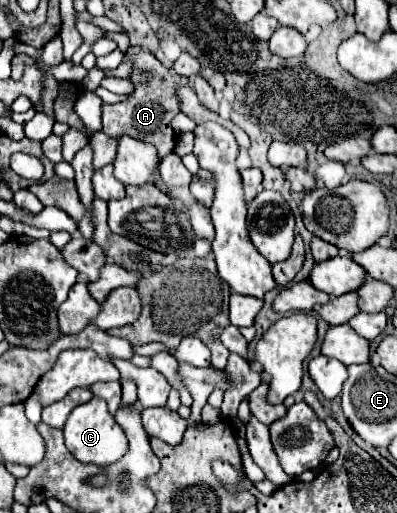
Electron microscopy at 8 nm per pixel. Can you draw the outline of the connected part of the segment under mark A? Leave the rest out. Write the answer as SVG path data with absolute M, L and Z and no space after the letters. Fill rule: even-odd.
M130 47L126 57L134 62L129 78L134 82L135 90L122 104L104 104L102 106L102 112L104 112L102 114L102 122L104 122L102 132L112 138L120 138L120 136L128 134L132 138L154 144L158 150L158 156L162 158L164 154L174 150L176 140L174 140L170 120L180 112L180 106L176 100L176 88L178 88L178 84L188 84L188 80L172 74L151 53L143 51L140 47Z

